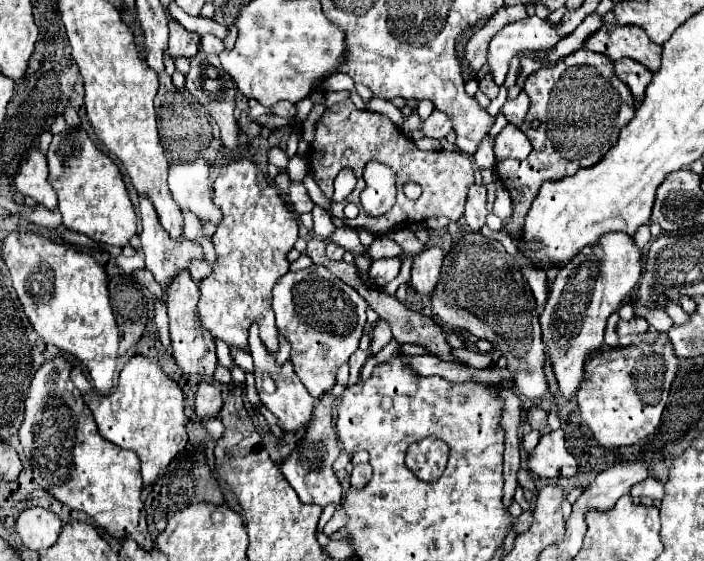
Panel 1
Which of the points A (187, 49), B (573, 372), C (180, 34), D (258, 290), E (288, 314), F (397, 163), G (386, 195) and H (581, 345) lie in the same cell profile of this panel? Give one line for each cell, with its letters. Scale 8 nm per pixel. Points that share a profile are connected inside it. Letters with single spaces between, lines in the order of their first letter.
A C
B H
D
E
F
G

